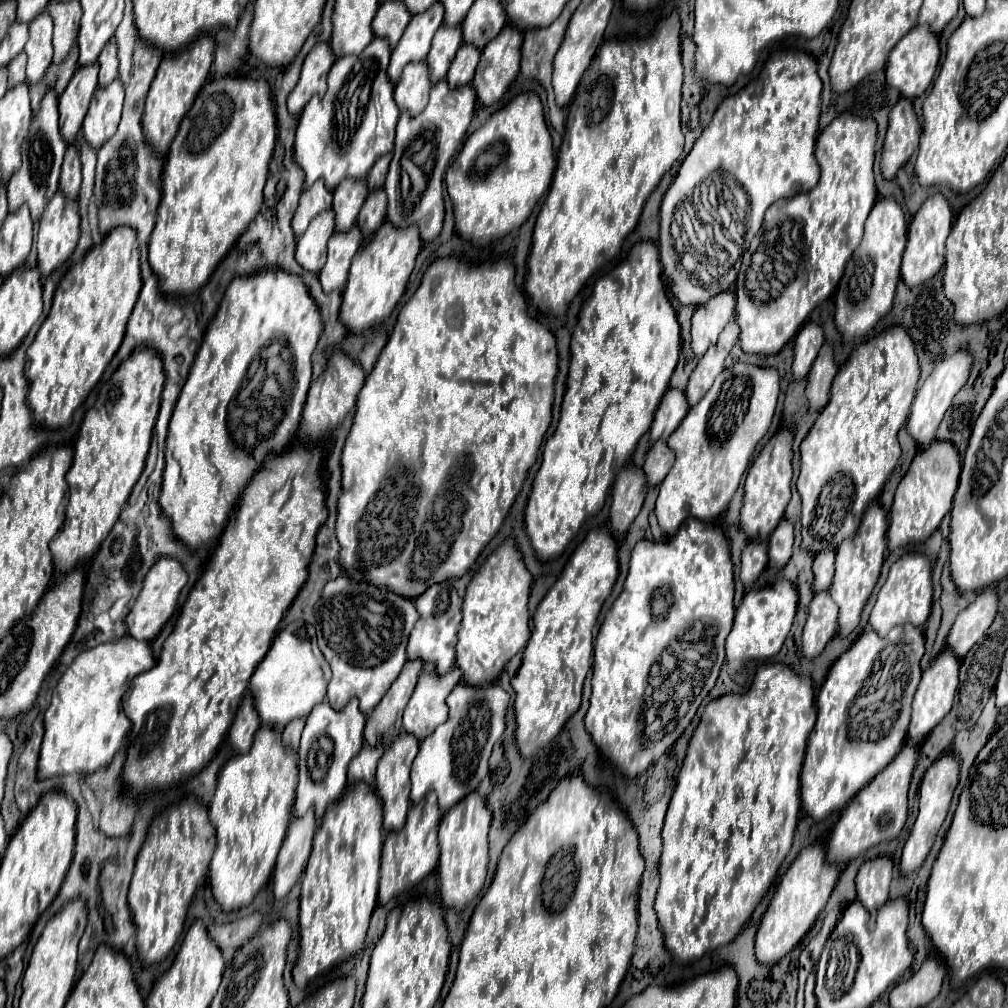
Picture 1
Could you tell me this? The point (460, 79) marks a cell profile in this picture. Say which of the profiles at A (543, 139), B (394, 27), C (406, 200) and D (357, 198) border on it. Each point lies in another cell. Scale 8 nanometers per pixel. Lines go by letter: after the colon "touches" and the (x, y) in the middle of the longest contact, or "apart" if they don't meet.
A: apart
B: apart
C: touches (456, 88)
D: apart

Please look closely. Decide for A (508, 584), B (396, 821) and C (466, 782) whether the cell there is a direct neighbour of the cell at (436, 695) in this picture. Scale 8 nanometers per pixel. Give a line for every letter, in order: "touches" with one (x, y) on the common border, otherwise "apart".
A: touches (460, 672)
B: touches (412, 734)
C: touches (447, 713)

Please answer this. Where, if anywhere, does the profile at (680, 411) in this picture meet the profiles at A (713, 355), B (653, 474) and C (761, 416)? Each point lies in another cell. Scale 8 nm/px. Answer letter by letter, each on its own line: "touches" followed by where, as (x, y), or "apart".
A: touches (686, 398)
B: touches (659, 439)
C: touches (679, 424)

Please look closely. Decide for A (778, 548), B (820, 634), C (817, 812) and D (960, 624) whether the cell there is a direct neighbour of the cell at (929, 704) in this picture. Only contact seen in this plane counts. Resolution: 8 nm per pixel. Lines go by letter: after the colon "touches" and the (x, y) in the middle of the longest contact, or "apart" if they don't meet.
A: apart
B: apart
C: touches (911, 707)
D: touches (953, 653)

